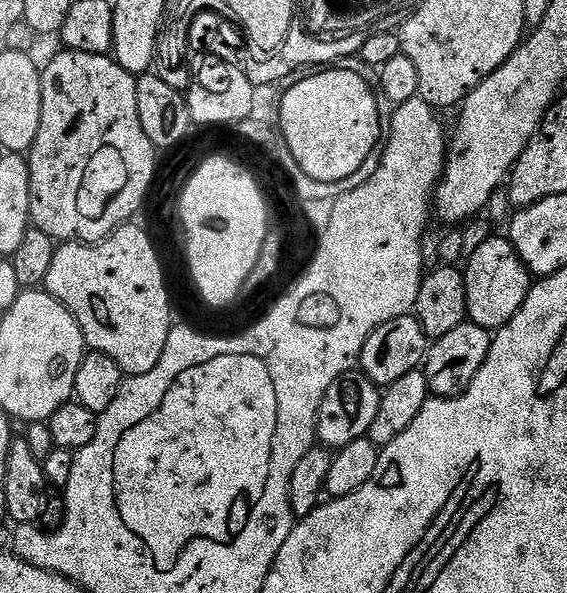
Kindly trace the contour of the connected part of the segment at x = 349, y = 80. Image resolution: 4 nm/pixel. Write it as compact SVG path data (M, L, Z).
M325 68L310 74L313 75L302 82L294 81L294 86L280 95L279 134L283 142L285 138L285 146L289 149L288 157L297 161L299 168L307 176L316 181L344 180L359 170L379 137L379 111L376 108L375 90L355 72Z

